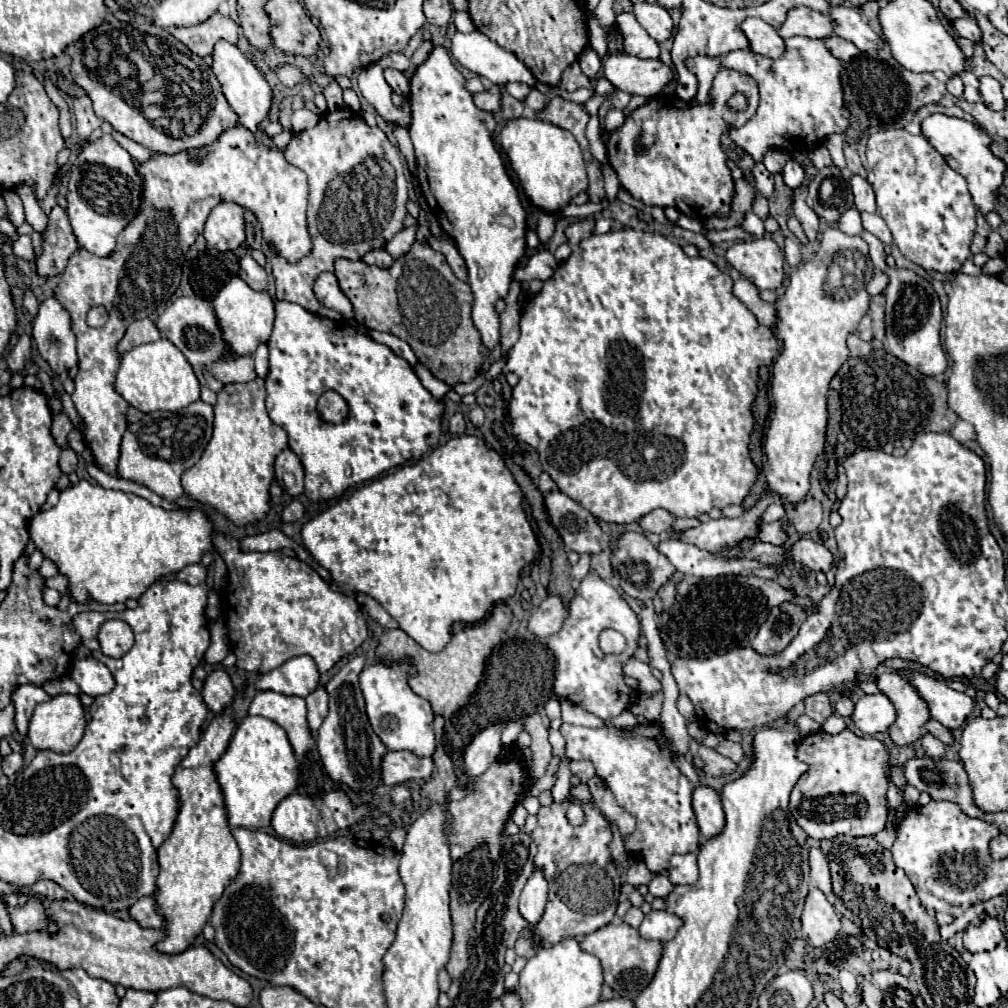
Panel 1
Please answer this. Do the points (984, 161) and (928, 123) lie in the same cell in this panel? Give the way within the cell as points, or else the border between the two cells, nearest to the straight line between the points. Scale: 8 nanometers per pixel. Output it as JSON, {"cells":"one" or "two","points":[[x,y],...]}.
{"cells":"one","points":[[984,158]]}

